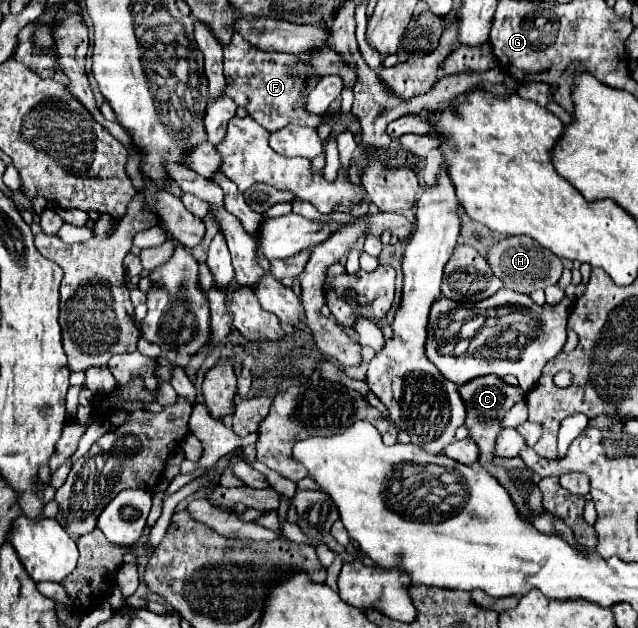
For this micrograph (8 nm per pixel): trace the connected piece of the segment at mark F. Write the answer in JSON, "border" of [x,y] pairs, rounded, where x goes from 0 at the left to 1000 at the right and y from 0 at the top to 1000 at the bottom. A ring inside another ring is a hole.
{"border":[[[365,56],[362,68],[353,75],[353,148],[375,170],[384,170],[390,183],[418,209],[434,209],[453,196],[497,205],[506,196],[506,183],[491,183],[478,174],[481,151],[475,151],[475,142],[487,119],[491,110],[472,88],[462,91],[450,84],[415,84],[375,56]]]}

